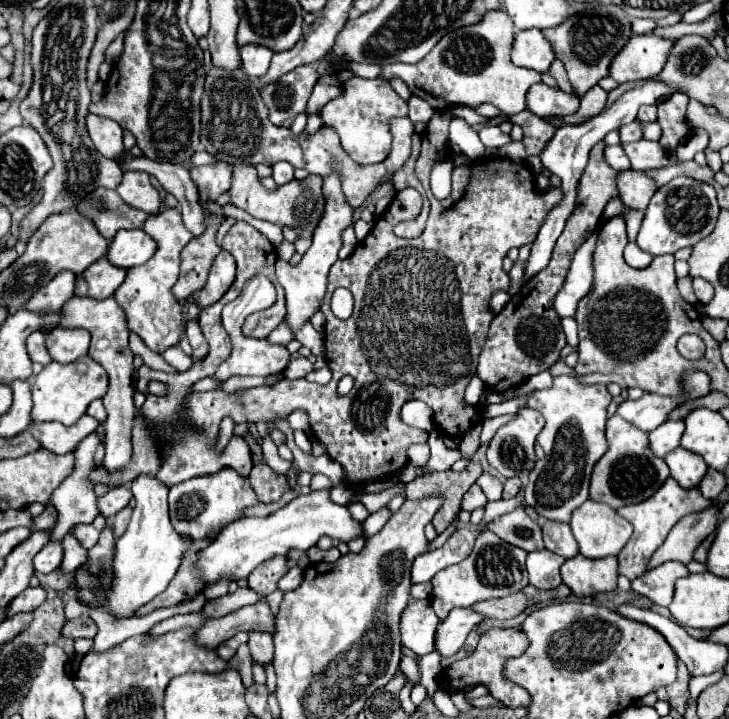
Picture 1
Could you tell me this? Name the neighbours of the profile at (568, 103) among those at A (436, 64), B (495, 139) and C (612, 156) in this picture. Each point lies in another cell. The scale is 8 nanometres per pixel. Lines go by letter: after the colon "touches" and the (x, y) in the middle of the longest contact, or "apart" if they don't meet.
A: touches (527, 94)
B: apart
C: apart

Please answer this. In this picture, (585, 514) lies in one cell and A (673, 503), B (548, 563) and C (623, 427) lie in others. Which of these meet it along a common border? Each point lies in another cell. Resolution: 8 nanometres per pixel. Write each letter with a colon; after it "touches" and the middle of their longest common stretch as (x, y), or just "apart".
A: touches (631, 530)
B: apart
C: touches (603, 502)

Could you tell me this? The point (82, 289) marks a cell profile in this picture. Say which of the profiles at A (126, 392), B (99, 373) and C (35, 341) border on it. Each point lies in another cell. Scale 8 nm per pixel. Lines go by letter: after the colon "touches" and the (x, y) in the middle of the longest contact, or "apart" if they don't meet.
A: touches (93, 298)
B: apart
C: apart

